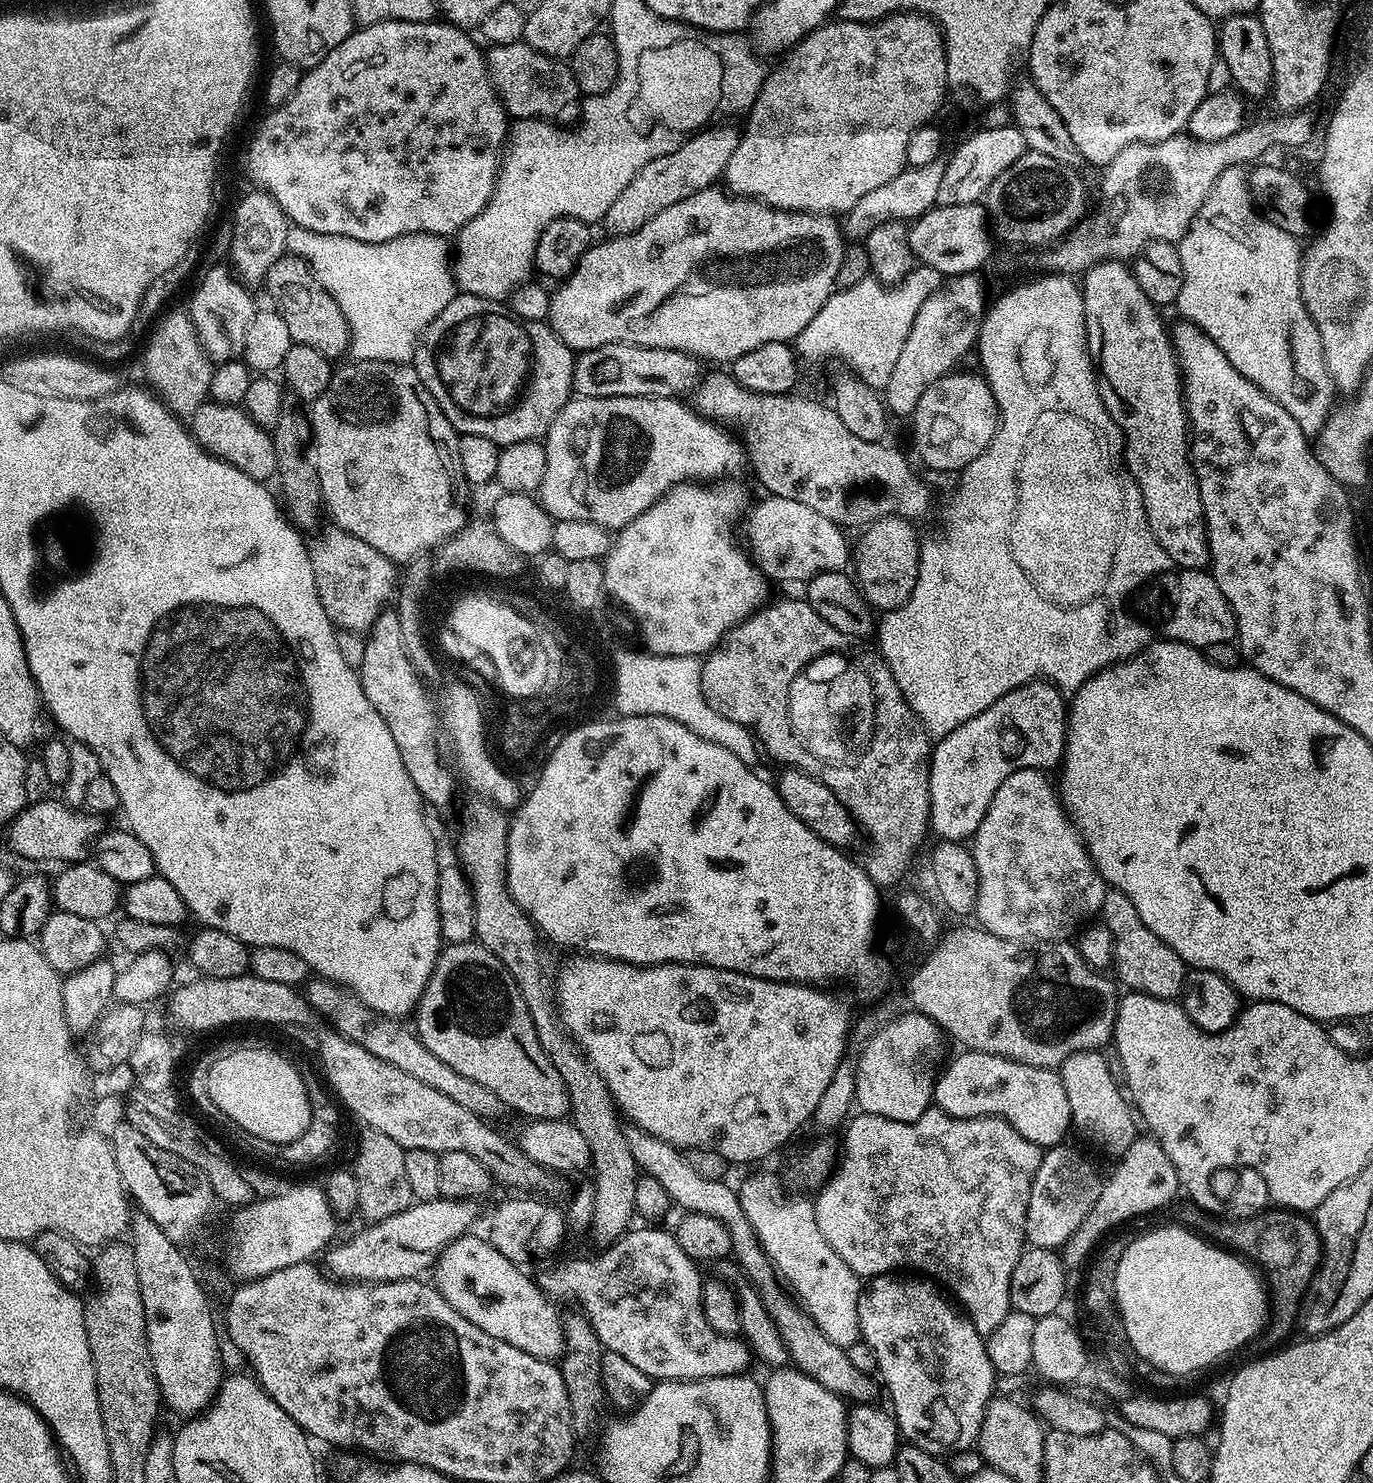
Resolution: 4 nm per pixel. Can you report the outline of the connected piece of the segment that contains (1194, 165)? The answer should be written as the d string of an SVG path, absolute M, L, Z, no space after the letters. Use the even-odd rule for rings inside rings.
M1297 110L1277 115L1277 120L1249 123L1218 142L1202 142L1181 134L1153 144L1134 143L1119 151L1103 169L1104 189L1099 194L1097 208L1080 219L1055 247L1043 253L1048 267L1045 269L1075 277L1103 260L1135 258L1152 241L1179 243L1223 170L1251 165L1263 157L1260 155L1267 148L1279 144L1284 148L1302 147L1312 136L1310 113ZM1110 198L1116 198L1114 208L1110 208Z

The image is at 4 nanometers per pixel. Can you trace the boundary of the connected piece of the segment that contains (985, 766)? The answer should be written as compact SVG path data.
M1043 678L1012 688L982 714L939 737L928 769L931 831L942 840L967 841L978 830L994 790L1018 770L1055 769L1064 758L1068 731L1065 693Z

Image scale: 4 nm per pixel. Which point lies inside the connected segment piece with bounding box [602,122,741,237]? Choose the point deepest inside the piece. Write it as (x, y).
(699, 161)

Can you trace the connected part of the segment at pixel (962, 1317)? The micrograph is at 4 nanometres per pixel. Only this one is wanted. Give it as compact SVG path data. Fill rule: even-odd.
M885 1274L871 1277L861 1291L858 1322L863 1343L868 1344L870 1350L874 1350L874 1358L878 1358L878 1376L888 1387L888 1396L892 1399L890 1408L901 1437L941 1458L969 1451L980 1439L982 1418L988 1403L994 1399L992 1391L998 1374L990 1362L985 1337L967 1315L945 1295L939 1283L916 1274Z

